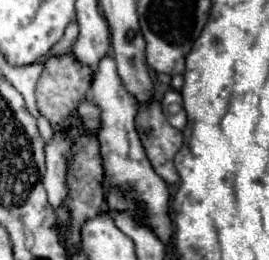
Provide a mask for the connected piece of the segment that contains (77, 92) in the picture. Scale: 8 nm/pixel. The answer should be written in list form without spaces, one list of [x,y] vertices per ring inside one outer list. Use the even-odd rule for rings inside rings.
[[[72,54],[62,56],[62,58],[52,58],[46,64],[42,78],[38,80],[38,86],[36,86],[38,110],[40,110],[40,114],[44,114],[50,120],[50,124],[56,130],[62,130],[66,116],[74,110],[74,106],[78,102],[82,102],[82,98],[88,94],[88,90],[90,90],[90,68],[88,66],[82,66],[80,62],[76,62]]]

